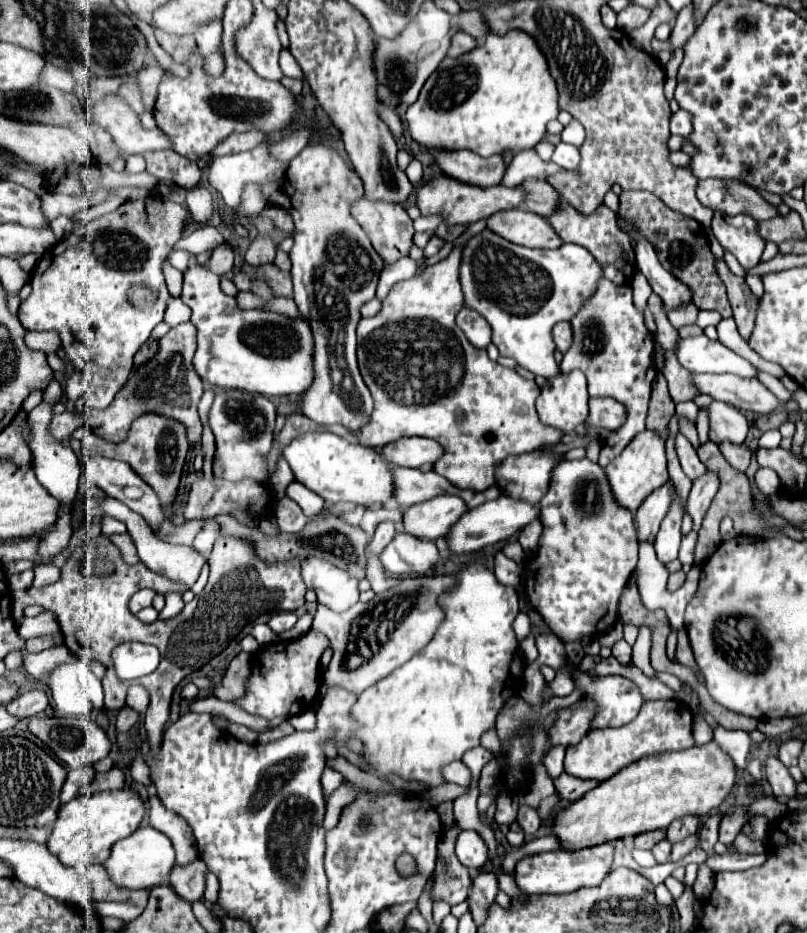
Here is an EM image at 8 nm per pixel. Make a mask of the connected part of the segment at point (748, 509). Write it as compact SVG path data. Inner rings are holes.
M706 442L704 446L700 446L698 456L706 464L706 468L714 470L718 474L718 478L720 478L720 490L714 496L714 500L712 500L708 512L706 512L704 524L702 524L702 546L696 546L696 564L700 566L712 556L712 550L716 550L716 546L718 546L718 524L720 524L720 520L724 516L734 518L734 528L736 528L736 534L740 534L740 536L760 536L764 532L764 528L768 528L770 524L764 522L760 518L760 514L752 508L752 492L750 492L750 482L748 482L746 474L734 470L726 462L726 458L722 456L720 448L714 442Z

